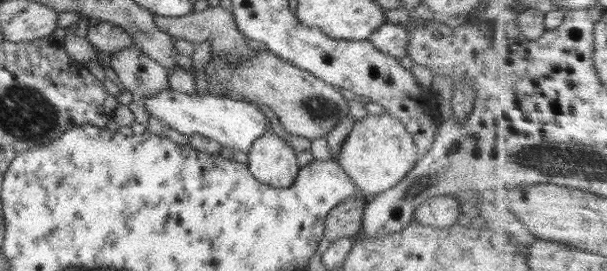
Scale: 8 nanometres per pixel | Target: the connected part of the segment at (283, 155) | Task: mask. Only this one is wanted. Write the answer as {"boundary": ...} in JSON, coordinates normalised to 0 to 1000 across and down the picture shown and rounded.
{"boundary":[[[455,494],[425,506],[407,572],[412,638],[425,668],[456,694],[478,690],[494,624],[481,539]]]}

